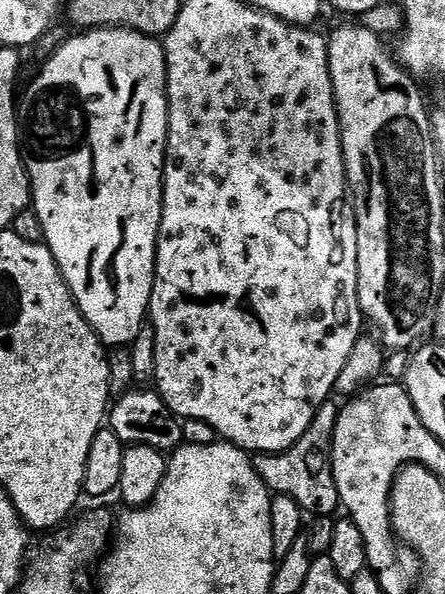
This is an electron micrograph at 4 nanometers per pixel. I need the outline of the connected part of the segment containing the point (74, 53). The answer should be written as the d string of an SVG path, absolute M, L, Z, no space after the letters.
M121 26L96 28L74 35L78 36L64 41L51 54L50 61L39 70L38 77L27 88L25 85L18 104L20 128L24 133L25 143L34 144L34 160L26 160L26 173L30 175L32 210L40 218L40 226L44 226L44 243L50 249L52 258L56 258L56 266L74 295L82 317L90 323L103 344L130 346L140 334L142 325L147 323L154 289L154 267L162 217L162 173L166 171L166 139L170 125L166 101L166 50L155 37Z

